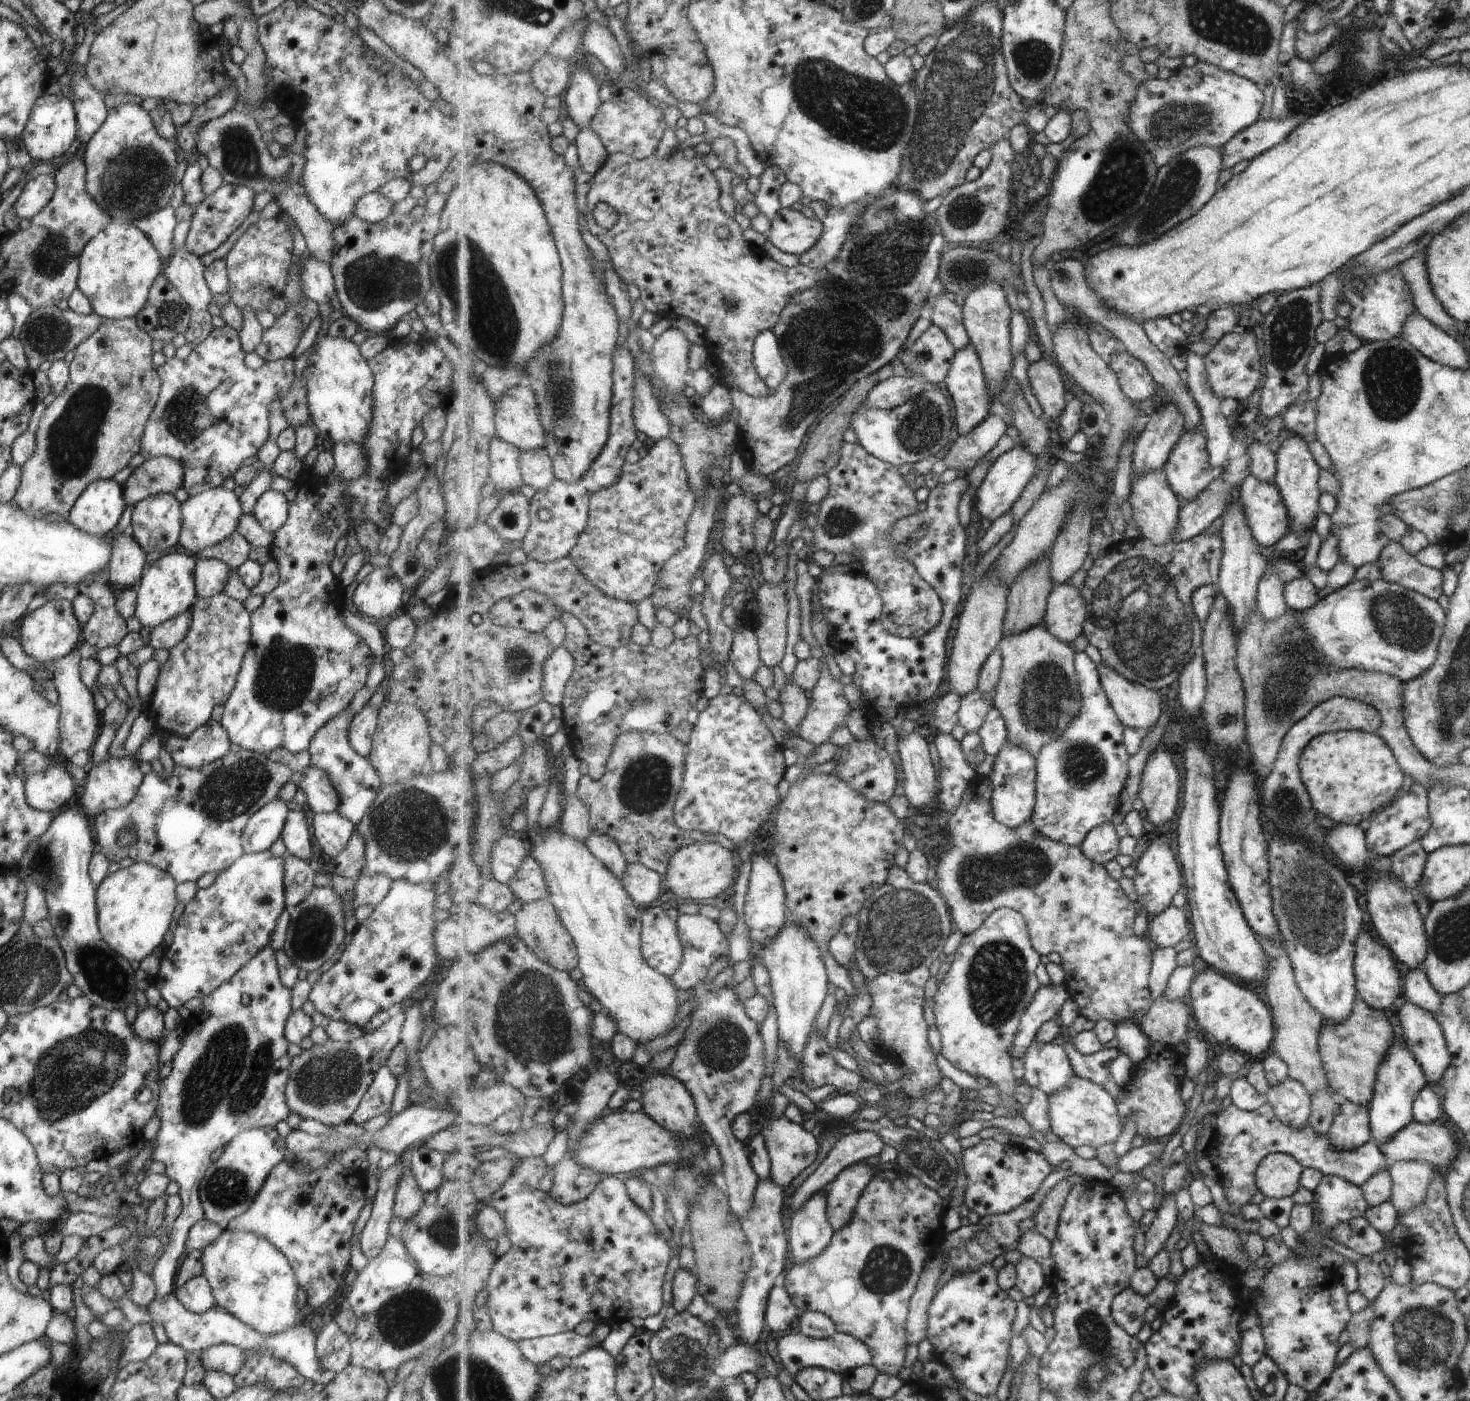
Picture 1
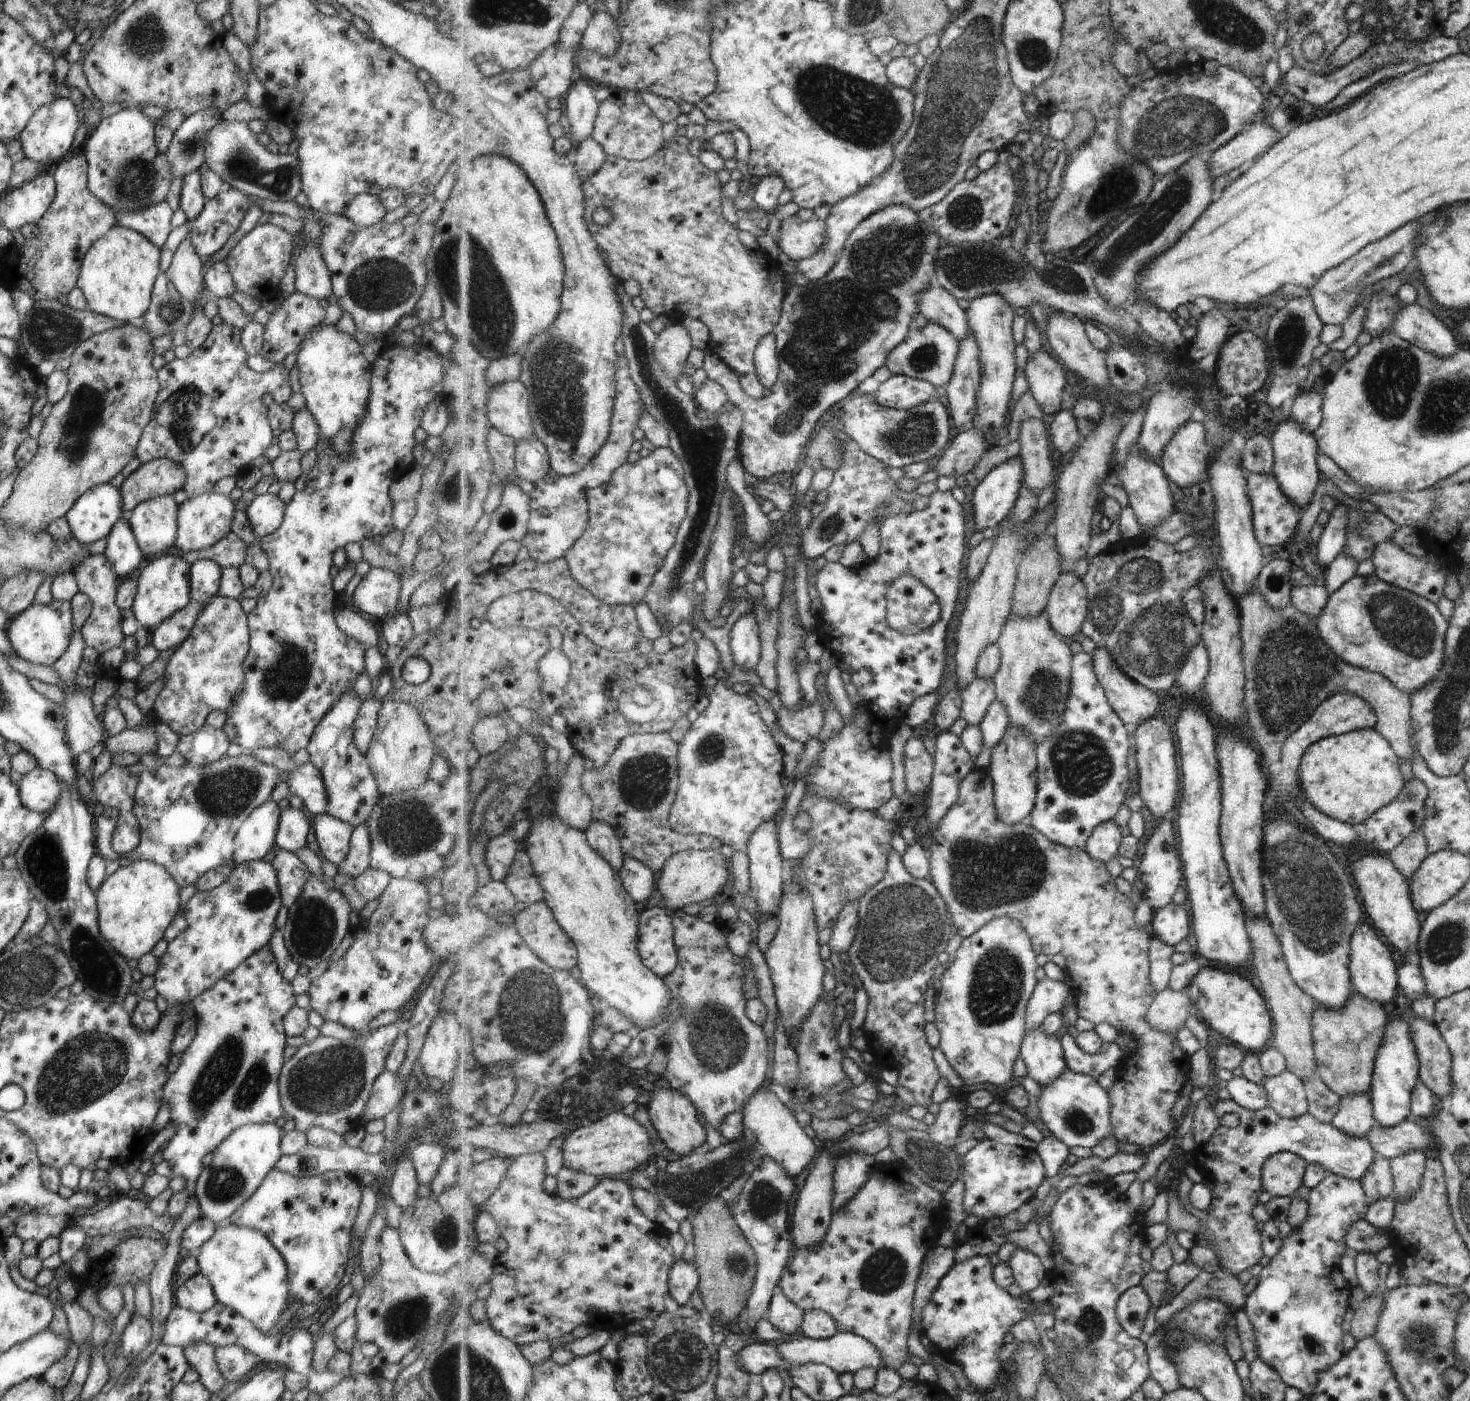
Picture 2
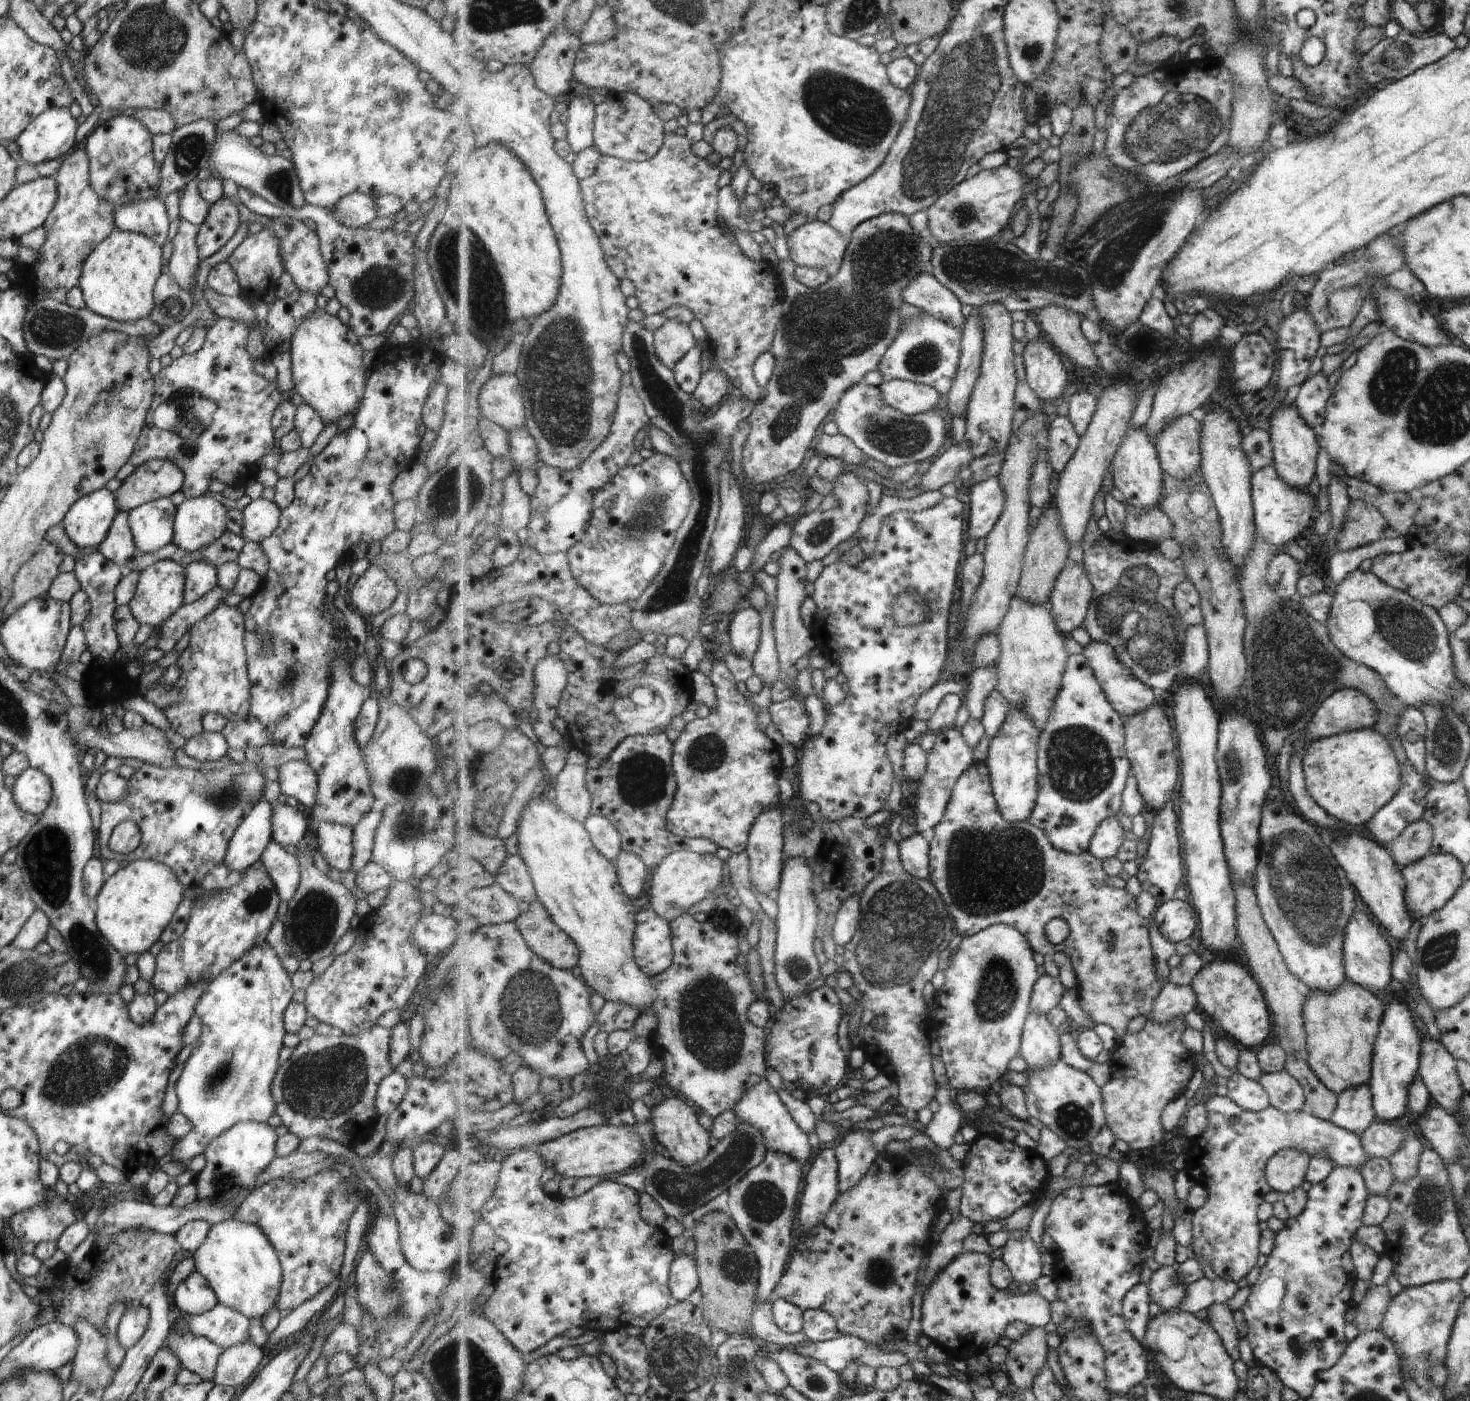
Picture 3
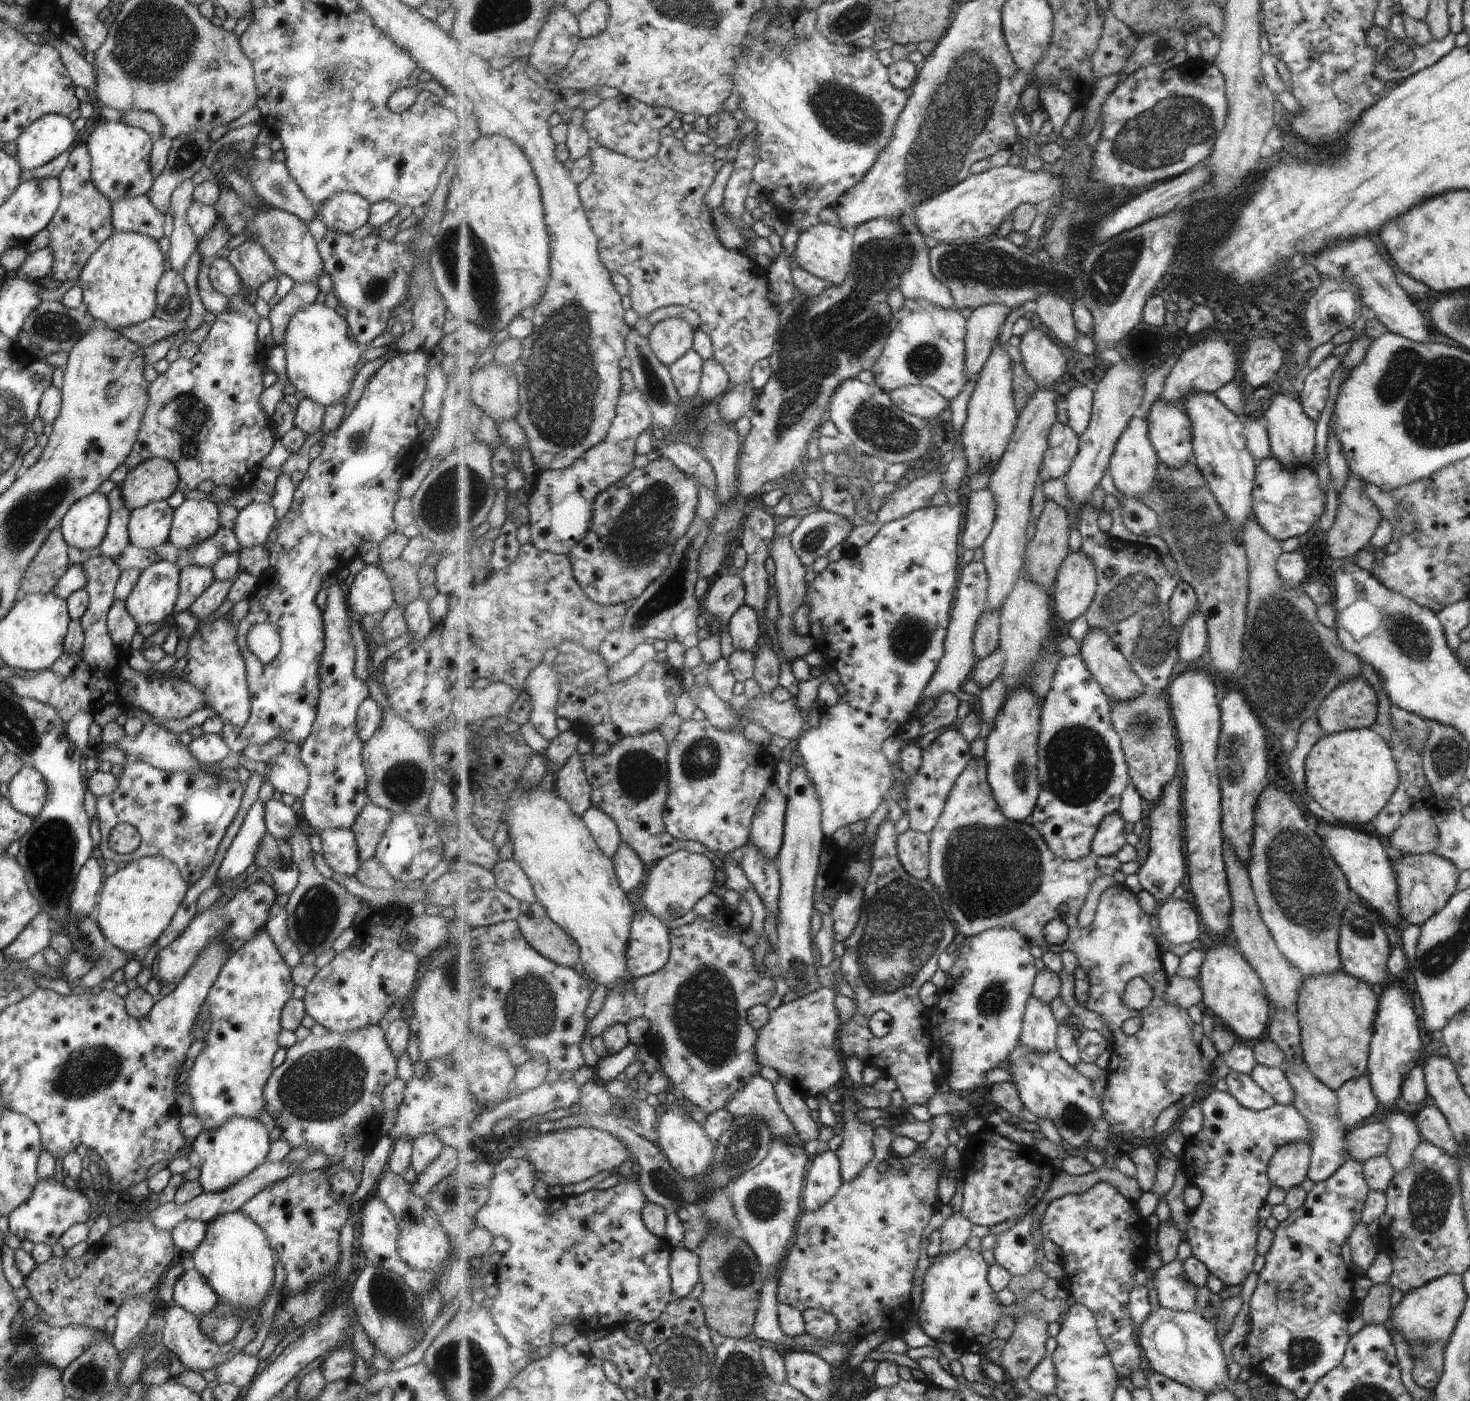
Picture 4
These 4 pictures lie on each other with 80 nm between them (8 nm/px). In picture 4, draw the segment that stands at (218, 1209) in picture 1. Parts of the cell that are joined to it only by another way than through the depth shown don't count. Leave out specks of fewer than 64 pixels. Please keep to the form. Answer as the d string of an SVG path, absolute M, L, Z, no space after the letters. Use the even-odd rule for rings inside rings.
M241 1115L230 1116L215 1128L203 1129L189 1146L194 1159L200 1167L198 1181L203 1192L218 1191L237 1182L242 1176L251 1172L253 1167L266 1161L271 1142L269 1130L259 1119Z

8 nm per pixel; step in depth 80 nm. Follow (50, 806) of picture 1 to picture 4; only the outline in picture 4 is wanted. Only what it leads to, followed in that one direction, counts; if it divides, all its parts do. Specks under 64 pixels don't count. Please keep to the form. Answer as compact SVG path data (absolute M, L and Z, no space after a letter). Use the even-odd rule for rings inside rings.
M21 767L8 780L8 801L21 814L33 818L46 802L46 786L40 772L31 767Z

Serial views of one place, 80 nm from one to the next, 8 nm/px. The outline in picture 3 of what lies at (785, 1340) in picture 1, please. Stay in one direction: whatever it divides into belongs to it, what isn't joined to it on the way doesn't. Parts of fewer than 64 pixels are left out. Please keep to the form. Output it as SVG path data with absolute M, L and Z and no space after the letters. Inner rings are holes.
M843 1335L830 1341L807 1341L792 1351L817 1359L838 1373L843 1372L853 1361L856 1362L857 1368L861 1365L869 1365L875 1370L879 1367L899 1368L909 1362L909 1358L905 1354L886 1355L877 1348L878 1344L867 1346L865 1341L865 1339L853 1335Z

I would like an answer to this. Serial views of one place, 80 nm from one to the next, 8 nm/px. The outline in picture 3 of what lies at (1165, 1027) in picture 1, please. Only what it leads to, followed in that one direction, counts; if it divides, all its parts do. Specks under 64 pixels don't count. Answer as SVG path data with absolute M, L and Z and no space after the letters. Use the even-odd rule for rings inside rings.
M1170 980L1163 985L1154 1004L1154 1019L1164 1023L1175 1017L1184 1017L1199 1008L1196 992L1191 985L1178 985Z

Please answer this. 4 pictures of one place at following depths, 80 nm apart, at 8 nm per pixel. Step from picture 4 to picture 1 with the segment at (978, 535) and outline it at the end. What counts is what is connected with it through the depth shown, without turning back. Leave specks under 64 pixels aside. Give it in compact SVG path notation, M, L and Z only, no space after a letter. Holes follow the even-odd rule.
M1022 445L998 457L988 469L975 494L976 509L980 516L994 523L998 518L1006 515L1013 508L1013 504L1021 498L1025 487L1032 482L1037 467L1039 467L1037 457Z

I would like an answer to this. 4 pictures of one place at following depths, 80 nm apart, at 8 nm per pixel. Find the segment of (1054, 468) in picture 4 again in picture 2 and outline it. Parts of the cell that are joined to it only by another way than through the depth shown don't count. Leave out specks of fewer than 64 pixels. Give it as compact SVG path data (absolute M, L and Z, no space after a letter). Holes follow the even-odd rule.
M1072 410L1059 411L1050 425L1050 441L1054 448L1063 456L1069 456L1075 448L1079 448L1081 438L1076 416Z

